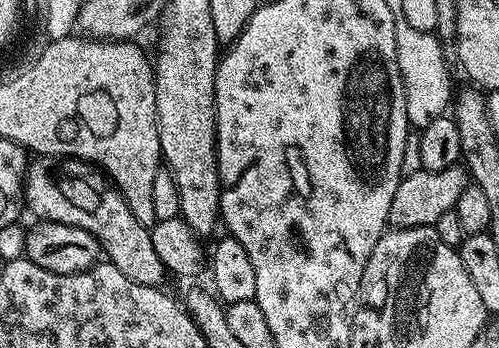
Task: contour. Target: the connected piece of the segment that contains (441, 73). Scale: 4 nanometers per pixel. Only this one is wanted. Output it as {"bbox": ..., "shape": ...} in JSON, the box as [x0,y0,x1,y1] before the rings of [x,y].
{"bbox":[395,18,452,129],"shape":[[[395,18],[396,61],[400,61],[400,77],[404,81],[404,105],[408,109],[411,128],[421,129],[436,117],[447,114],[452,103],[450,67],[445,50],[434,31],[412,29],[408,21]]]}

